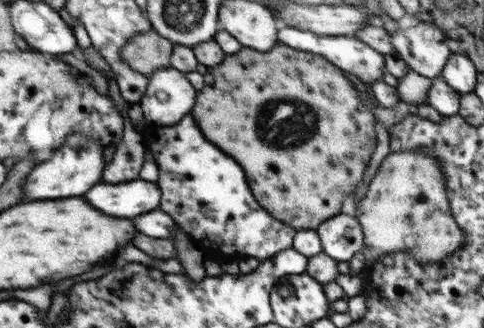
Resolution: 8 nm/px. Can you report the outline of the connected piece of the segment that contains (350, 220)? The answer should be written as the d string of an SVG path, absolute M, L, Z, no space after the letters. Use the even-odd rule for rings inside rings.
M350 212L326 219L315 231L322 252L335 261L348 262L351 255L360 251L363 243L359 222Z

